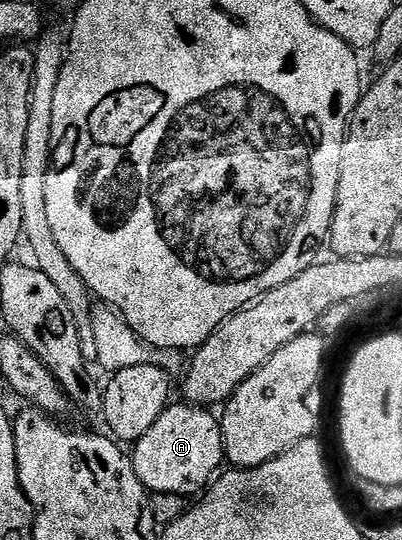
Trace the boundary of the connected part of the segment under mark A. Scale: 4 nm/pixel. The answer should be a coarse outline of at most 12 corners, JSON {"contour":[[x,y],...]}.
{"contour":[[166,407],[131,451],[150,493],[196,496],[222,470],[220,418]]}

